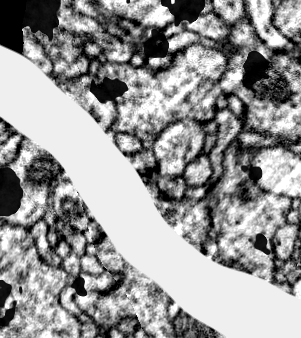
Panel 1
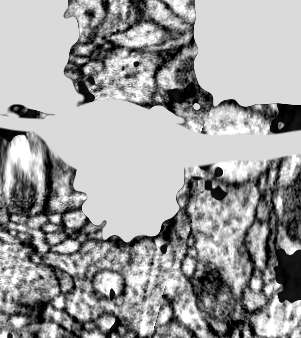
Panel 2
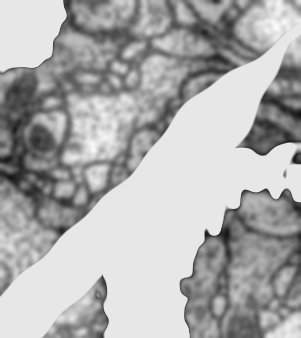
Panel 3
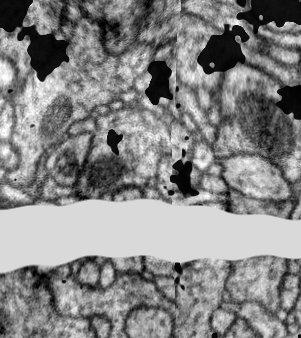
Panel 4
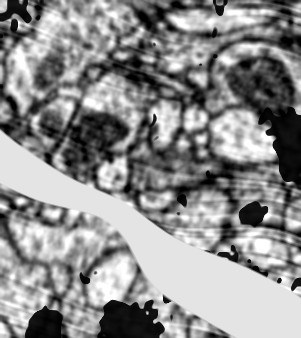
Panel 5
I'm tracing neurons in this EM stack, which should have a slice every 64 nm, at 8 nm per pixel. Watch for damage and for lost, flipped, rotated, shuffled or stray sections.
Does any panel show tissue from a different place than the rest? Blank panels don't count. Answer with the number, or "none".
none

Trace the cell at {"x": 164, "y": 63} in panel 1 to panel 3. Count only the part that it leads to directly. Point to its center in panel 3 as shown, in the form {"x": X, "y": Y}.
{"x": 131, "y": 80}

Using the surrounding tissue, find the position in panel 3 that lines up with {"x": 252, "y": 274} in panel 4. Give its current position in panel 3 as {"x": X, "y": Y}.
{"x": 252, "y": 263}

